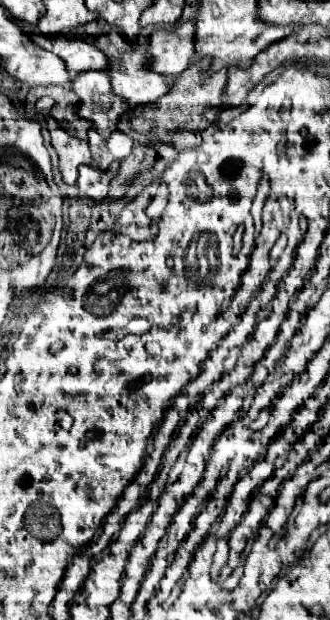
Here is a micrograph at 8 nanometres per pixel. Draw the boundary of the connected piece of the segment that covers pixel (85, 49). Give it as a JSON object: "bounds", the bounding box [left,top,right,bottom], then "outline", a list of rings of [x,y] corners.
{"bounds":[31,34,107,74],"outline":[[[31,34],[31,40],[37,46],[57,54],[67,64],[67,70],[73,74],[107,68],[105,54],[97,46],[87,44],[85,40],[69,36],[43,36],[43,34]]]}

